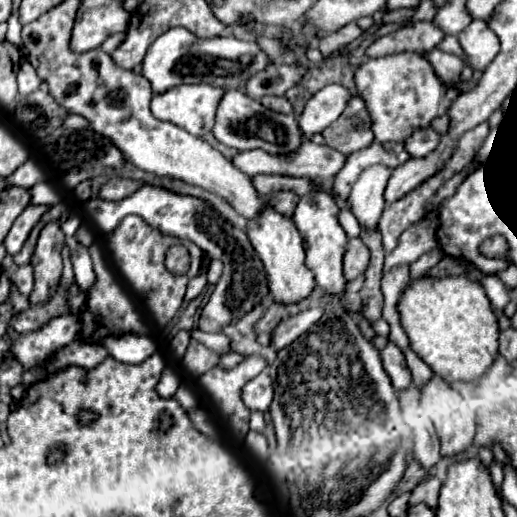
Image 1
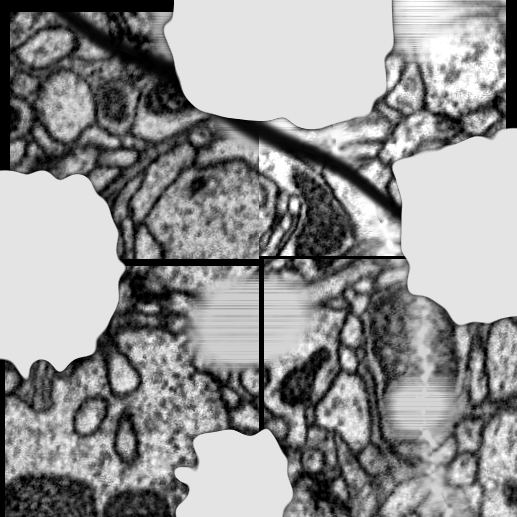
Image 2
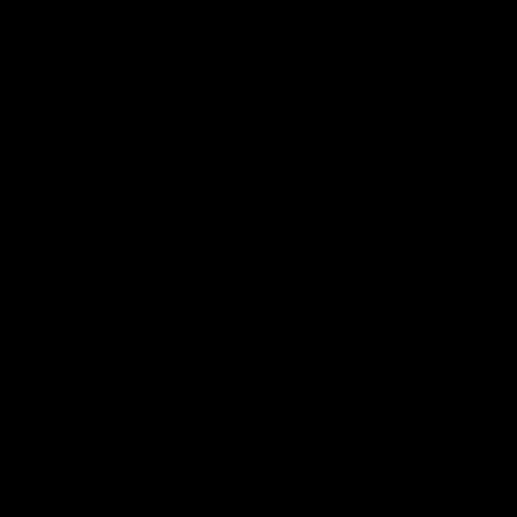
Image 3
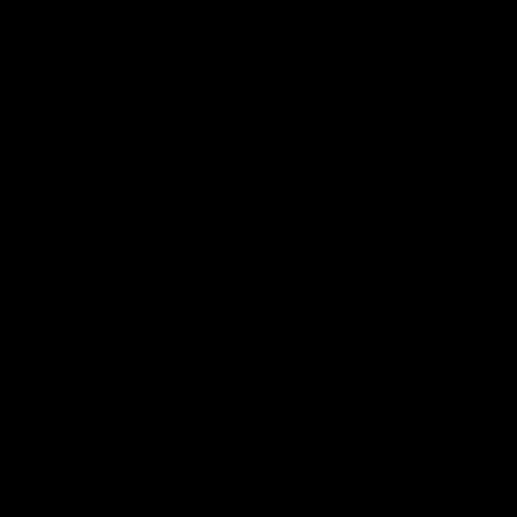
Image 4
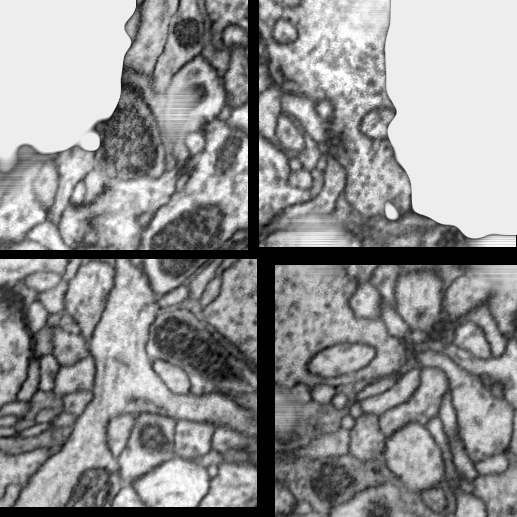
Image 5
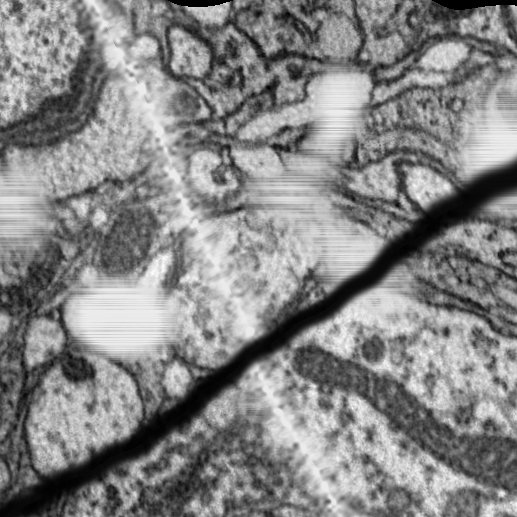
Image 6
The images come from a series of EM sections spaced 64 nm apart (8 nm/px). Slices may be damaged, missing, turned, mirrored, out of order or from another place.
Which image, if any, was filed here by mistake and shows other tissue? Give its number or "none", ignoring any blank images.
6

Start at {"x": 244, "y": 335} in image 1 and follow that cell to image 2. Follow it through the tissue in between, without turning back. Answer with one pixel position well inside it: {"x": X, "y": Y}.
{"x": 359, "y": 303}

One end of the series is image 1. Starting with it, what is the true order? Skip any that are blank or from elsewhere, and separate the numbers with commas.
1, 2, 5

